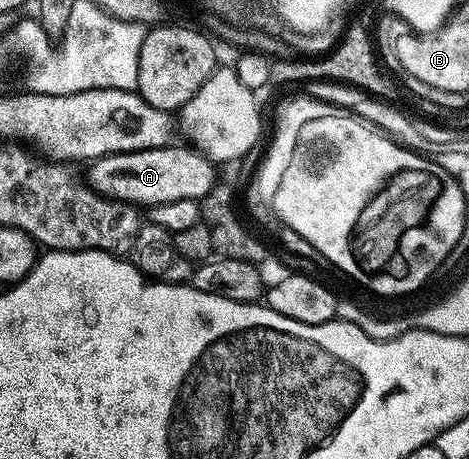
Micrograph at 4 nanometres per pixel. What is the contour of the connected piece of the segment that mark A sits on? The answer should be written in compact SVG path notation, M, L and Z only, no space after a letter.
M173 146L115 153L94 159L88 164L88 186L106 199L118 199L145 209L184 199L200 201L215 184L214 164L192 146Z

